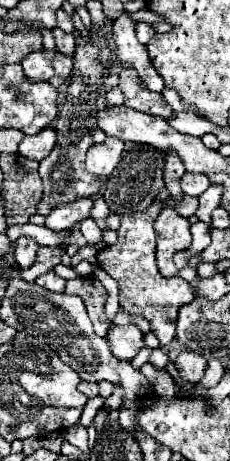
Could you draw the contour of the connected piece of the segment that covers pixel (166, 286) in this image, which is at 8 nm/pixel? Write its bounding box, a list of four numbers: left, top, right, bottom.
[97,197,199,345]

